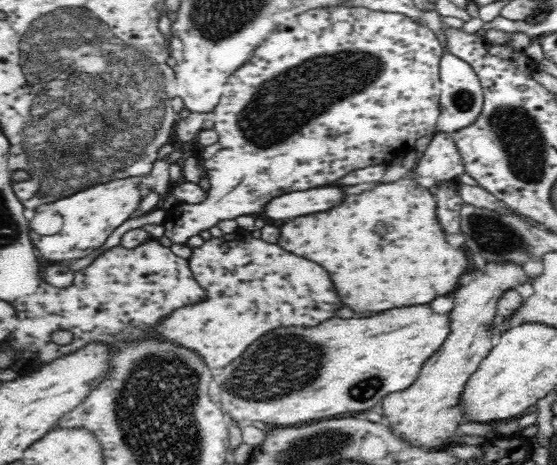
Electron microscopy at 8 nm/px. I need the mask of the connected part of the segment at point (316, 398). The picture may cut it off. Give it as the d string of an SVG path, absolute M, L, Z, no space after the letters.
M408 306L376 318L332 318L316 328L274 330L214 376L220 386L220 410L236 424L270 422L276 426L368 410L382 396L414 382L424 362L440 350L450 332L448 326L446 316Z

